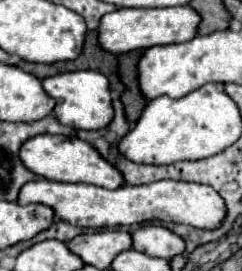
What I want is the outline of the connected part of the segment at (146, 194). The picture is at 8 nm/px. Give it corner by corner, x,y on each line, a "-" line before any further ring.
48,179
28,181
16,199
18,205
28,203
42,203
54,211
60,221
72,223
76,227
118,227
118,225
132,225
132,223
146,223
146,221
172,221
184,223
200,229
214,229
222,223
226,215
224,199
210,187
202,183
184,183
184,181
156,181
146,185
122,185
114,191
84,185
84,183
56,183

